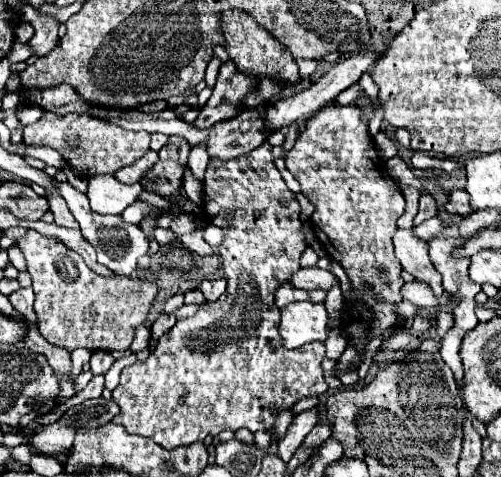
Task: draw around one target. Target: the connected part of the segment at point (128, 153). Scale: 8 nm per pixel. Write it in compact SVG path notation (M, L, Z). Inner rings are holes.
M46 113L34 125L24 127L24 143L28 145L48 145L56 149L64 161L76 169L82 177L92 177L100 173L114 173L120 167L132 165L150 149L148 131L124 131L116 123L104 123L104 119L92 119L92 115L54 115Z

